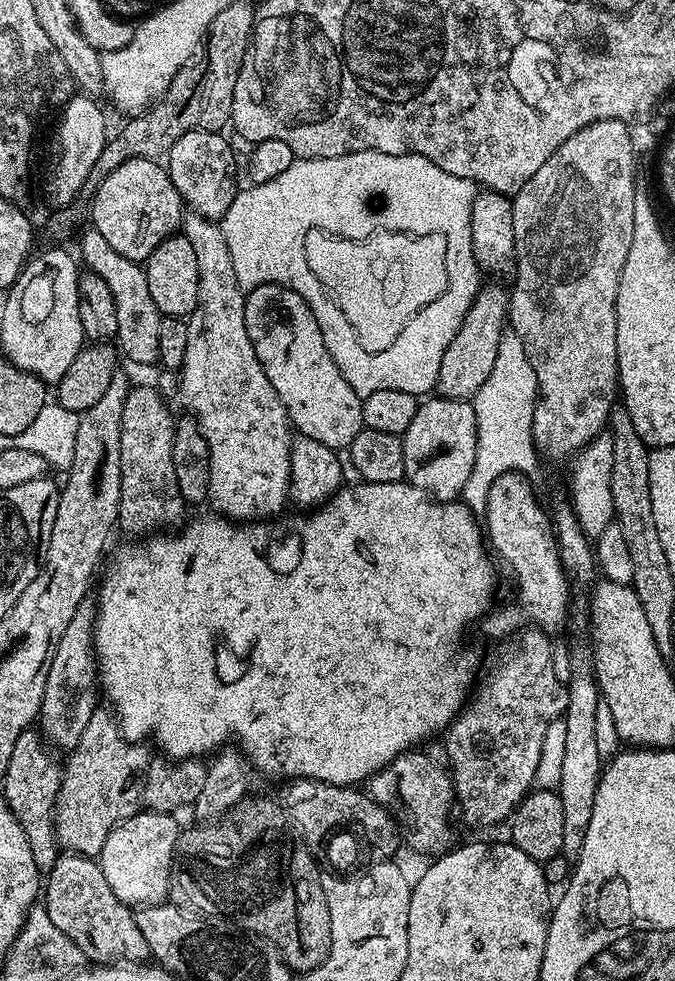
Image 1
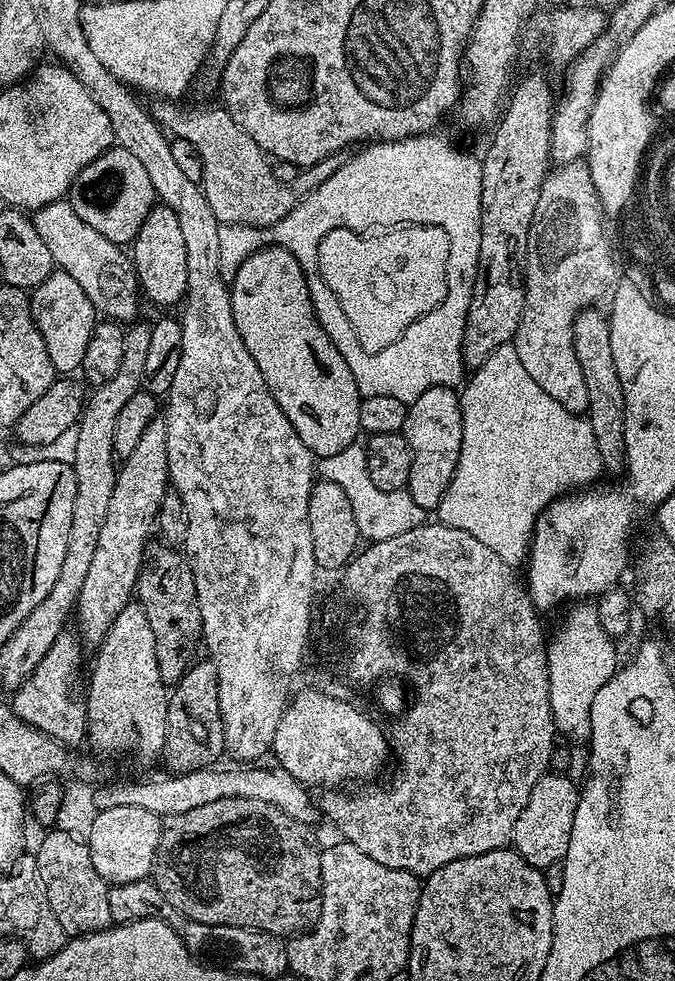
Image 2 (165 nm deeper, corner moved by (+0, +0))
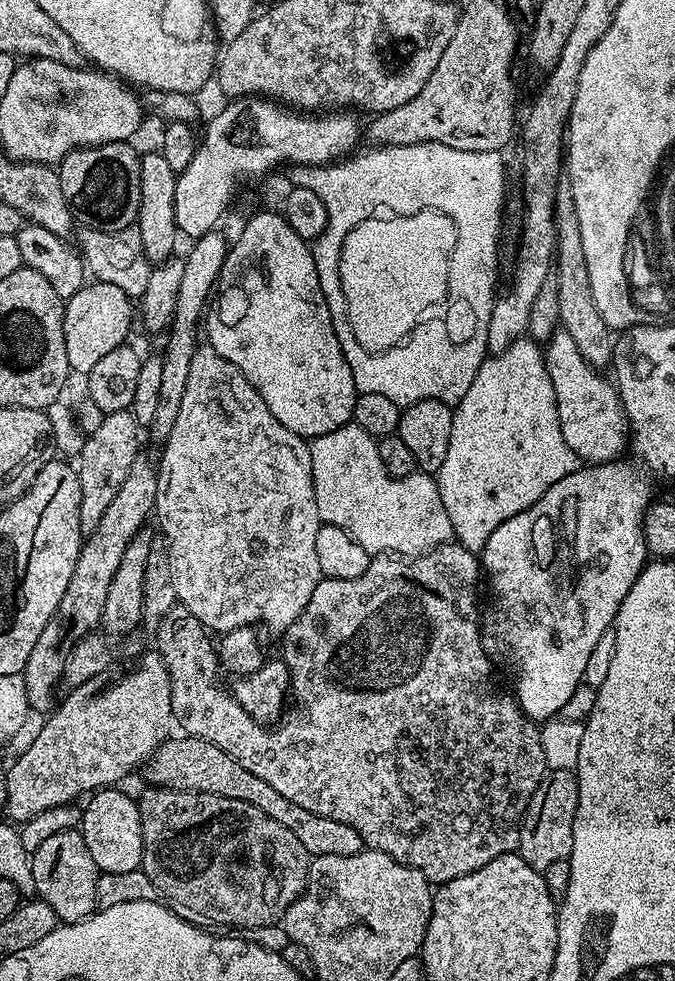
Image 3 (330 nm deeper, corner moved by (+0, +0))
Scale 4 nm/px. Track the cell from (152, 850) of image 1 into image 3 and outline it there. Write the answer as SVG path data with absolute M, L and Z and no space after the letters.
M109 786L91 793L89 800L92 801L83 805L78 829L97 868L110 874L126 874L126 870L134 870L142 865L140 805L120 790L119 787Z

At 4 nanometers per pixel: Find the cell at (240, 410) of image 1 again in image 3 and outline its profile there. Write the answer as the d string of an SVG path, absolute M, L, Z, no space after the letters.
M211 346L197 347L194 358L190 361L190 375L186 381L186 395L182 397L182 407L178 410L178 418L174 422L174 430L170 430L167 440L163 441L164 453L159 453L158 494L156 495L155 519L160 519L162 539L168 549L172 585L176 591L179 607L190 610L194 618L205 628L216 634L223 634L241 628L247 624L259 625L259 620L276 634L283 633L304 612L306 602L310 602L310 594L314 594L314 586L322 579L318 566L318 530L322 523L318 514L318 502L314 498L314 482L310 454L305 437L296 436L274 414L270 414L270 406L262 402L262 394L250 386L250 382L226 358L222 358Z

